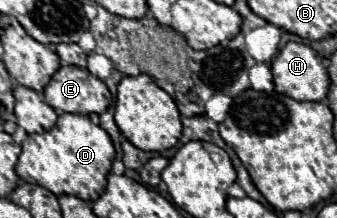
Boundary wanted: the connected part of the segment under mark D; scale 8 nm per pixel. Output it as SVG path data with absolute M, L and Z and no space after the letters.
M62 114L54 128L42 134L28 134L22 142L22 154L16 164L16 174L30 184L40 184L56 196L72 194L86 202L96 202L106 188L106 176L114 160L114 146L106 130L92 124L82 114Z

